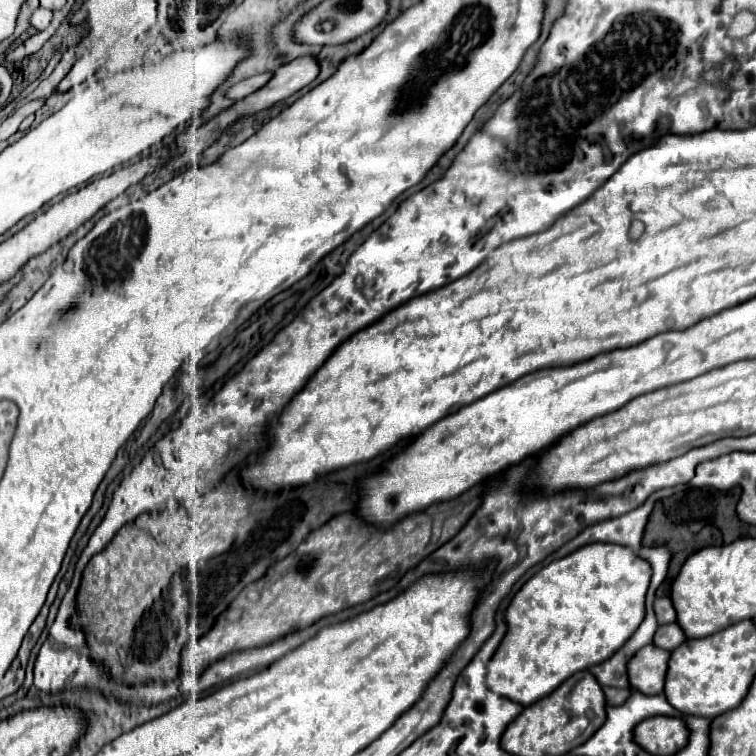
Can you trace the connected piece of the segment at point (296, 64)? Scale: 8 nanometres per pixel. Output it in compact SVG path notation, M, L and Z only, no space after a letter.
M315 55L299 57L285 63L275 71L275 77L267 83L267 87L263 87L259 93L253 93L251 97L245 97L247 113L243 113L243 117L287 99L305 85L313 83L317 75L319 75L319 61Z

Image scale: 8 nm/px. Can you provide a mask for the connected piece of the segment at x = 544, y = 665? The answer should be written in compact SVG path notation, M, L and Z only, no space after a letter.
M591 543L571 555L557 559L533 575L513 597L507 609L509 631L487 665L487 687L515 703L531 705L557 689L567 677L591 665L607 661L635 633L645 617L645 595L651 583L651 565L629 547L613 543Z

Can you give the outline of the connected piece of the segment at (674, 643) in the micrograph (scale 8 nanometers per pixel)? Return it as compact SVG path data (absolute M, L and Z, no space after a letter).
M671 623L671 625L661 625L661 629L655 633L655 645L665 649L665 651L673 651L677 649L683 641L687 641L687 635L685 631L677 625L677 623Z

